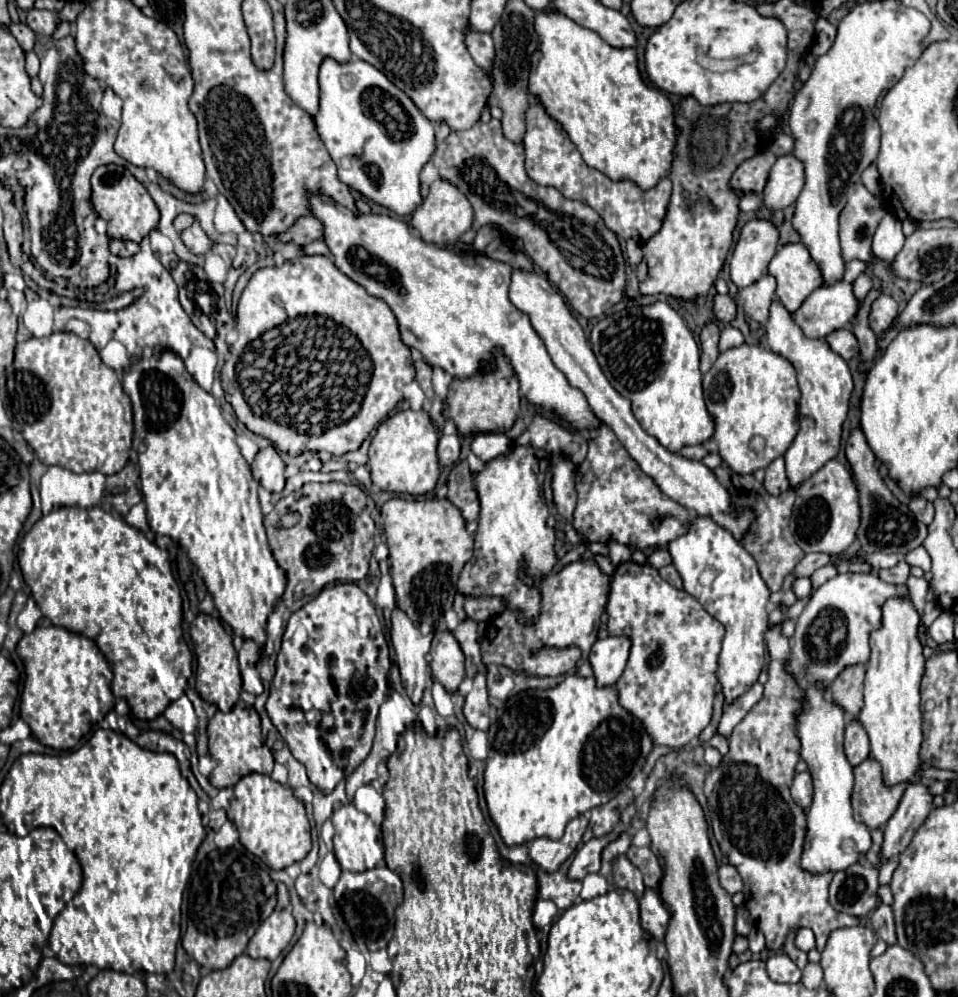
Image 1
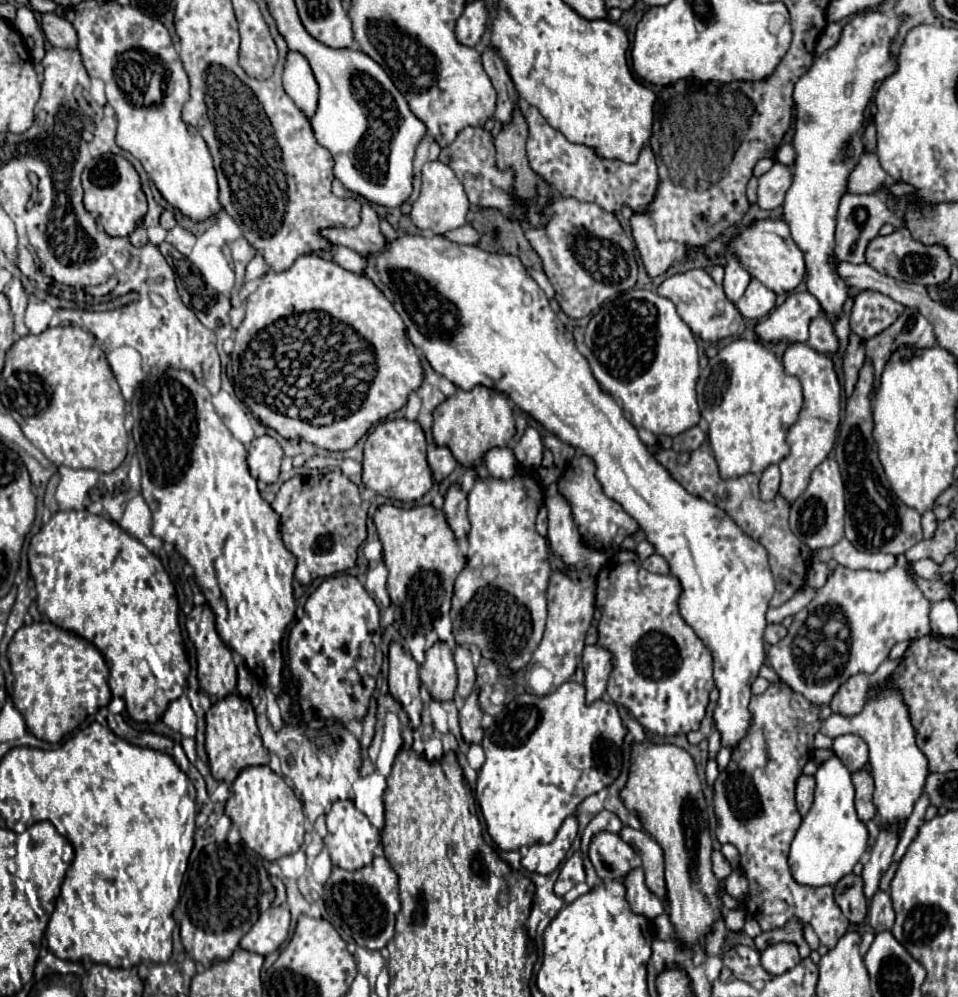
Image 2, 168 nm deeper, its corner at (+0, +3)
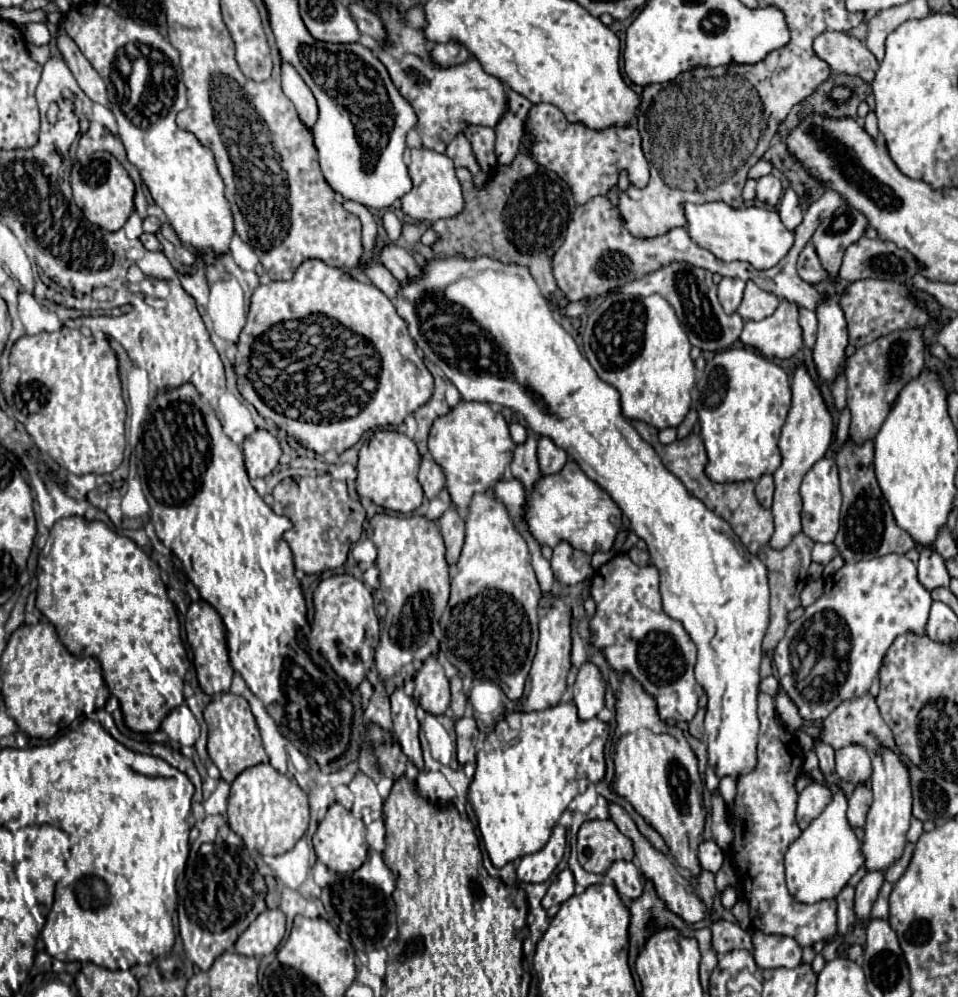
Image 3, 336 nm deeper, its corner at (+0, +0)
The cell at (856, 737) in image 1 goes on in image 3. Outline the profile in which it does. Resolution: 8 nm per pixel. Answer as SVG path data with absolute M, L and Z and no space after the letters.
M845 745L835 751L835 771L843 781L853 785L865 783L871 777L871 757L863 745Z

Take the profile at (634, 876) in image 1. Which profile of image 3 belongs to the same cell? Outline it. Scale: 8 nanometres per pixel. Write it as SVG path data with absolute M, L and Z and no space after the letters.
M611 819L587 821L577 837L579 863L589 873L605 873L615 861L633 861L633 843L619 833Z

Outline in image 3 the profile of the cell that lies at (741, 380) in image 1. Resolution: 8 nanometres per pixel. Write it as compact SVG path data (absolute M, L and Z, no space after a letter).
M743 347L719 351L697 381L693 407L699 413L711 481L757 481L781 465L777 441L791 409L791 385L787 373L761 353Z

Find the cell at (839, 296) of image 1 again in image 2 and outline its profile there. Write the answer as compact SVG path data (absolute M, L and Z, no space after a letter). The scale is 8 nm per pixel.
M793 292L767 318L755 324L755 334L763 342L771 344L777 344L781 340L807 342L809 322L821 312L823 310L815 296L811 296L809 292Z

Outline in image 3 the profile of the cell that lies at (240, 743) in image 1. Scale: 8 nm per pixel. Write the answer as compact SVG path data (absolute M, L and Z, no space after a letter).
M227 693L221 699L211 701L205 707L203 715L205 715L205 723L208 727L207 752L211 761L219 767L223 781L233 783L233 779L247 767L269 763L269 757L261 743L261 735L259 735L255 717L249 709L249 703L241 695Z

